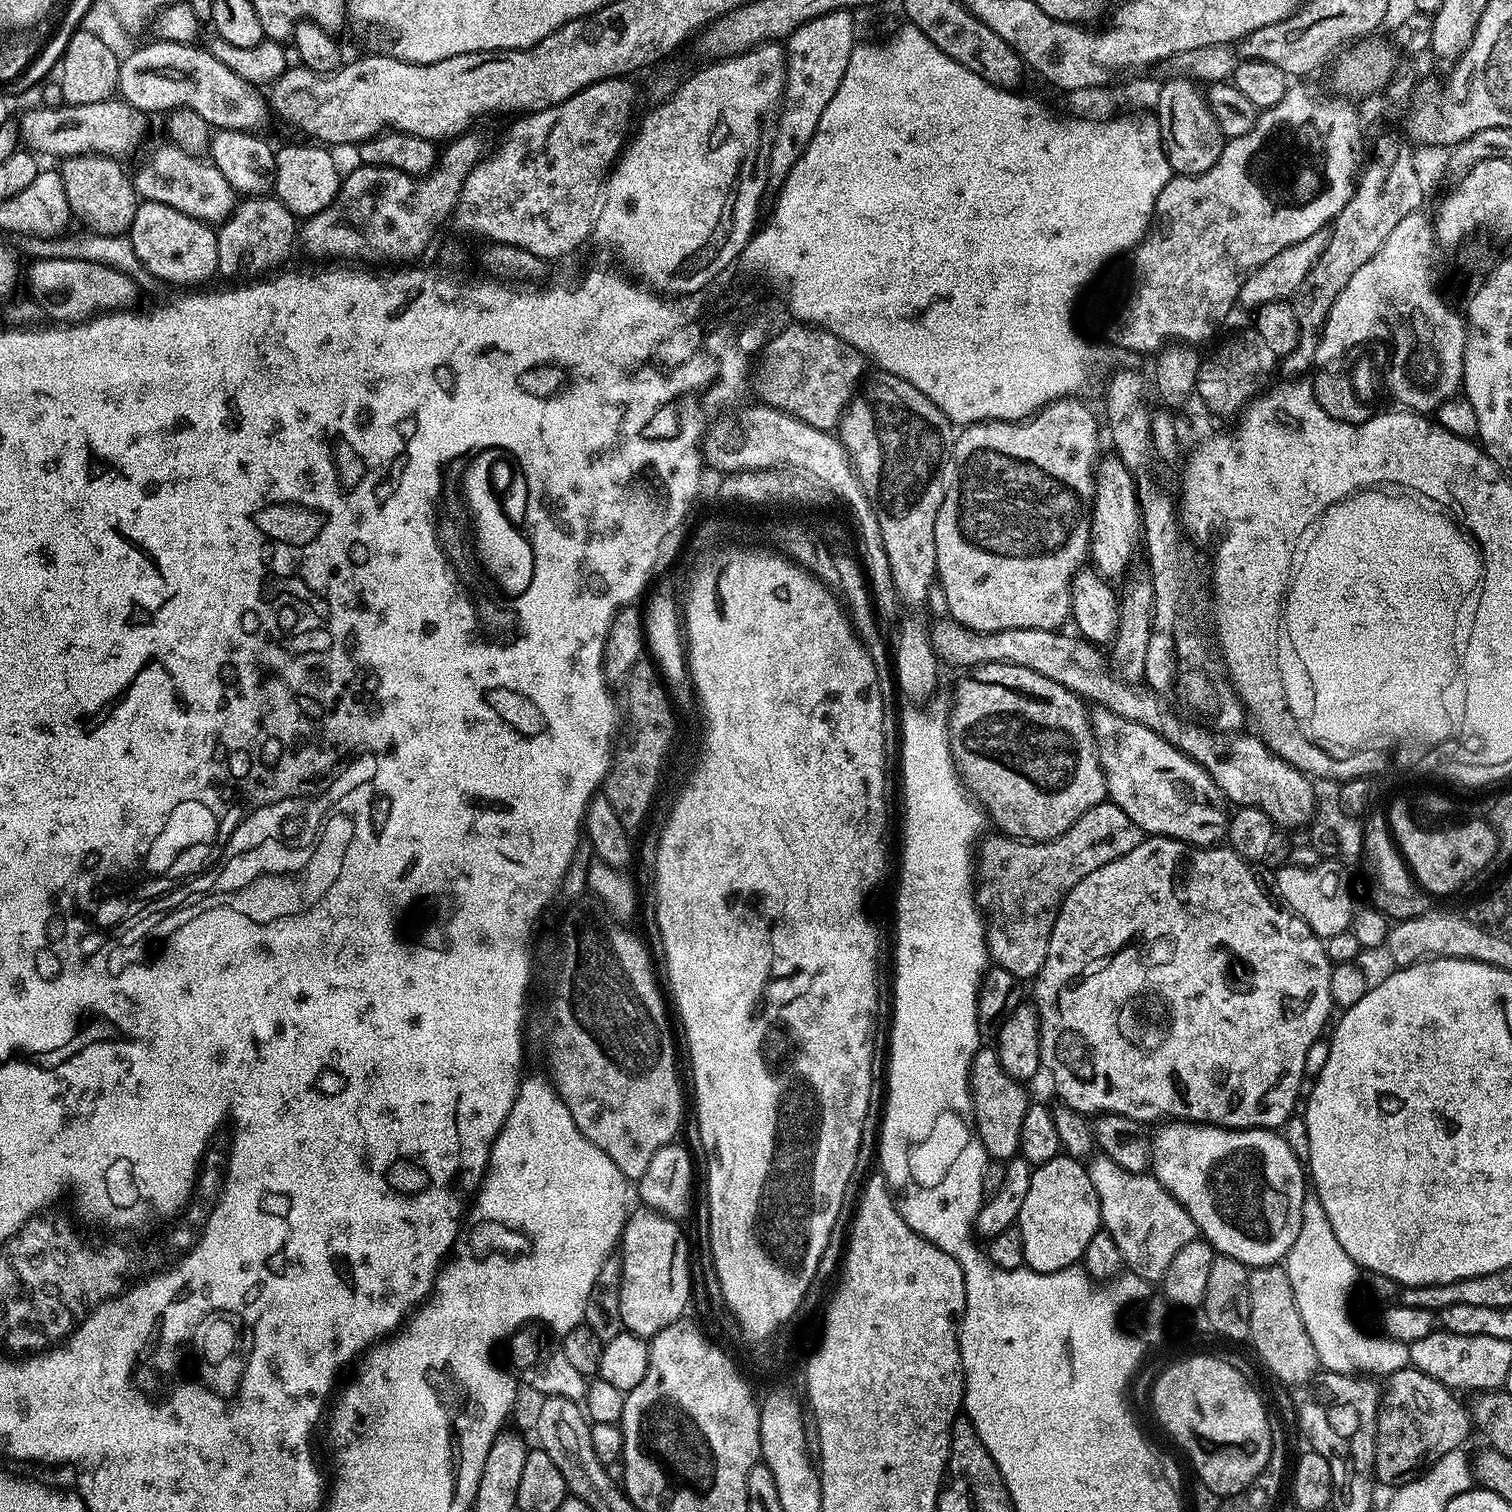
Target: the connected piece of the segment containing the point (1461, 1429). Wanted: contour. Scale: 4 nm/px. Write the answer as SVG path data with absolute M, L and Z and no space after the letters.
M1407 1366L1387 1377L1382 1388L1380 1406L1376 1414L1376 1467L1374 1476L1377 1481L1391 1486L1399 1486L1410 1482L1420 1475L1423 1469L1430 1467L1442 1454L1450 1454L1450 1450L1464 1448L1467 1438L1474 1432L1474 1421L1469 1409L1453 1389L1442 1382L1422 1374L1417 1368Z

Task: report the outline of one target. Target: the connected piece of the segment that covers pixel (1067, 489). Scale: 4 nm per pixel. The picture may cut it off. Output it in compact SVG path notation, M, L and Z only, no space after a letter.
M1063 398L1061 400L1052 400L1045 404L1035 414L1023 420L985 420L982 424L970 424L963 429L964 432L955 437L952 446L952 470L951 479L948 481L946 498L942 498L942 506L938 510L938 522L934 522L934 546L936 547L936 575L938 577L938 588L944 591L944 604L948 607L948 612L953 621L961 624L964 628L969 628L974 632L998 632L1000 630L1014 630L1015 628L1051 628L1059 629L1063 620L1069 619L1072 610L1072 580L1085 567L1086 561L1090 556L1090 545L1092 542L1092 507L1094 506L1096 494L1096 472L1098 465L1098 455L1096 451L1100 448L1100 436L1102 440L1102 428L1096 425L1096 416L1083 404L1080 398Z

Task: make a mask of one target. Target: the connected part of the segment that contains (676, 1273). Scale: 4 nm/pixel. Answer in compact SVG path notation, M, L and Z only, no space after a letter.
M647 1206L639 1207L633 1207L629 1211L628 1221L624 1223L624 1282L620 1309L627 1331L635 1336L651 1338L689 1311L690 1301L693 1299L692 1265L690 1253L688 1254L688 1240L680 1229L681 1225L668 1216L663 1216L658 1210Z

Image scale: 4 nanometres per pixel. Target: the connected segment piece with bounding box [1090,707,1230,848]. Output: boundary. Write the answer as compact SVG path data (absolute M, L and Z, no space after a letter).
M1093 707L1090 719L1100 769L1104 772L1104 781L1108 787L1107 799L1118 805L1126 818L1138 825L1141 833L1148 836L1169 836L1197 848L1219 845L1227 837L1229 801L1224 799L1222 790L1201 764L1194 762L1182 750L1170 746L1170 742L1154 734L1154 730L1146 730L1146 726L1130 722L1130 718L1122 718L1105 708Z

